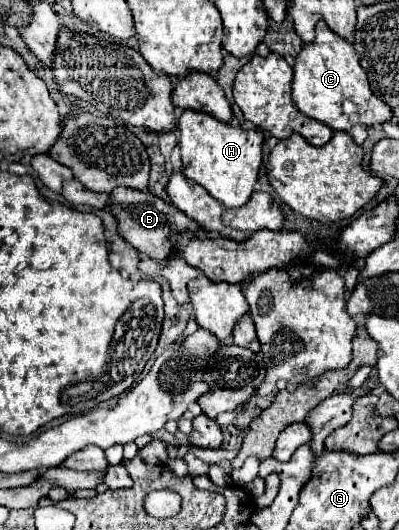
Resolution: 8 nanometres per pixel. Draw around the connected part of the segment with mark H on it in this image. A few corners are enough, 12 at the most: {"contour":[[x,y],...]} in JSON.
{"contour":[[191,109],[183,175],[225,207],[255,191],[263,133]]}

